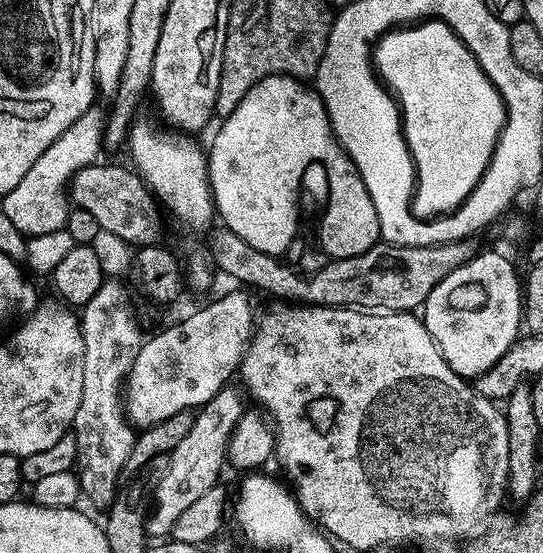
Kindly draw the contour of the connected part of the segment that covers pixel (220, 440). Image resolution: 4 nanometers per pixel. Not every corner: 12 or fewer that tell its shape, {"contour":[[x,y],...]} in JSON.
{"contour":[[227,385],[192,416],[154,487],[148,534],[164,537],[221,482],[246,409]]}

